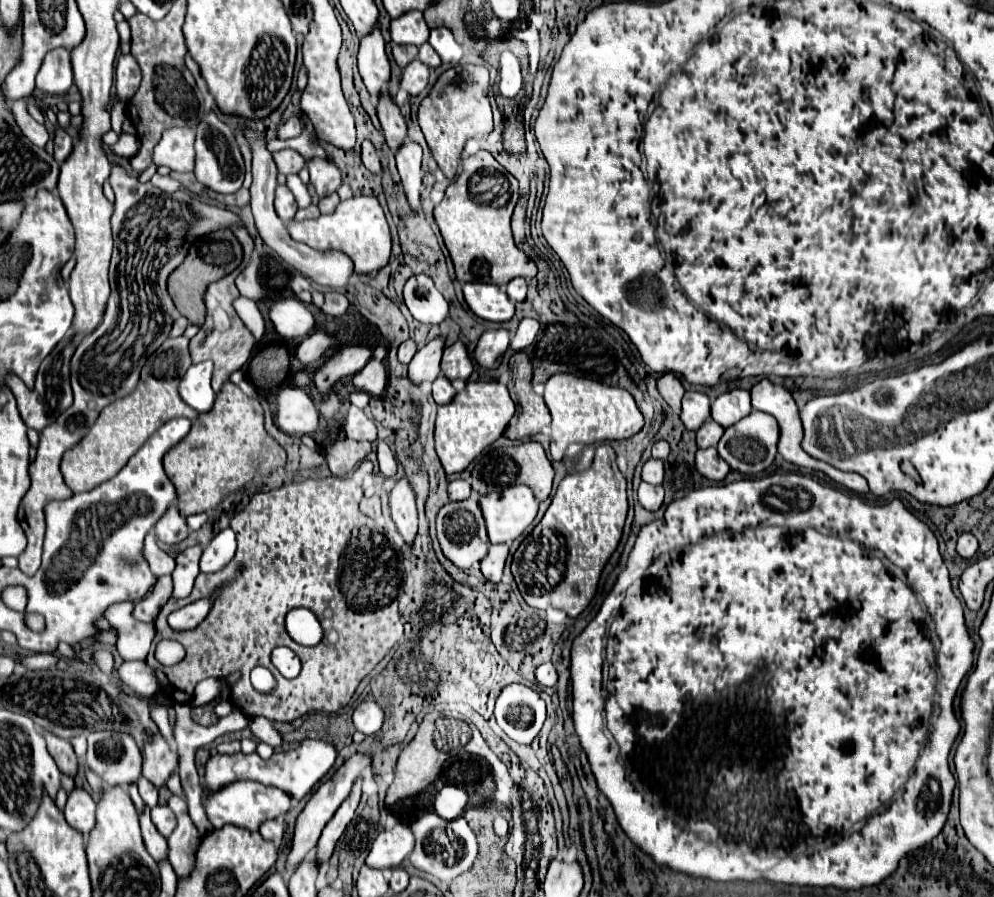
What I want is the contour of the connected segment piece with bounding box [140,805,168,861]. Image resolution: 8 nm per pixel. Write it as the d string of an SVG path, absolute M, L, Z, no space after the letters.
M148 805L140 813L140 827L142 827L142 837L144 837L144 843L146 843L148 853L156 861L166 859L168 857L168 843L166 843L166 837L160 835L158 829L154 827L154 823L150 821L150 807Z

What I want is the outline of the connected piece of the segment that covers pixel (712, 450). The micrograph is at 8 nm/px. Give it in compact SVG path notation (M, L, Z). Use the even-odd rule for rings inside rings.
M708 447L708 449L698 449L696 453L696 469L712 481L722 481L728 473L730 467L728 463L724 463L716 451L716 447Z

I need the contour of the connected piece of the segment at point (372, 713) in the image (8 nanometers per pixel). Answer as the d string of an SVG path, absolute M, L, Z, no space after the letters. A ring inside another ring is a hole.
M362 701L354 709L354 727L364 735L376 733L384 723L384 713L376 701Z

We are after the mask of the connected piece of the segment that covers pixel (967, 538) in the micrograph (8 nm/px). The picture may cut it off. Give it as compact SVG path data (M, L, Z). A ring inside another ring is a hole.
M962 533L962 535L958 537L956 551L958 551L958 555L960 555L960 557L970 559L970 557L978 551L978 541L976 541L976 537L974 537L972 533Z

